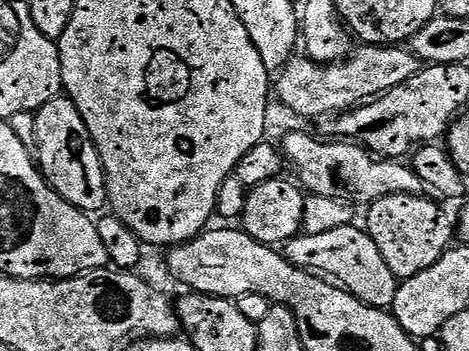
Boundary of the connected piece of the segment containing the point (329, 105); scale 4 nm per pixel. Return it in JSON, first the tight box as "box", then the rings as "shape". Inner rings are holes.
{"box":[279,44,421,119],"shape":[[[364,44],[347,61],[331,64],[313,62],[307,56],[296,56],[279,75],[280,98],[294,113],[301,114],[304,118],[323,119],[325,116],[335,116],[351,110],[380,97],[387,90],[409,82],[421,66],[421,59],[411,49],[401,48],[396,44],[385,47]]]}

